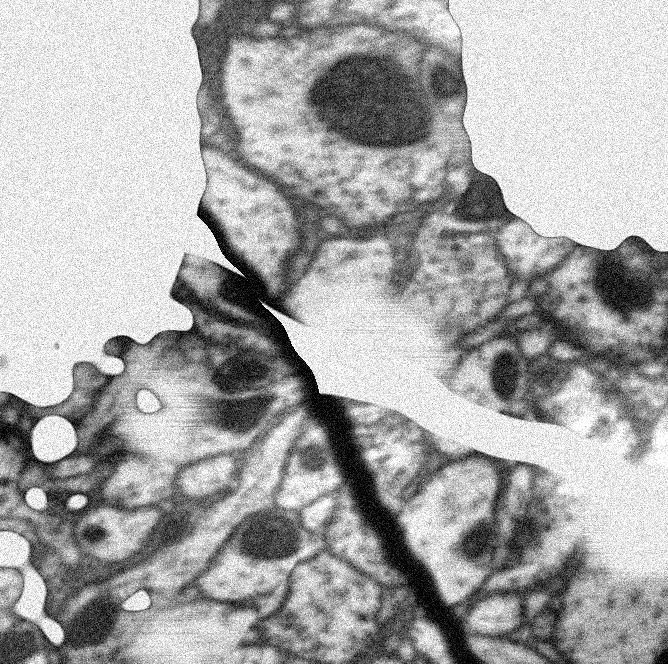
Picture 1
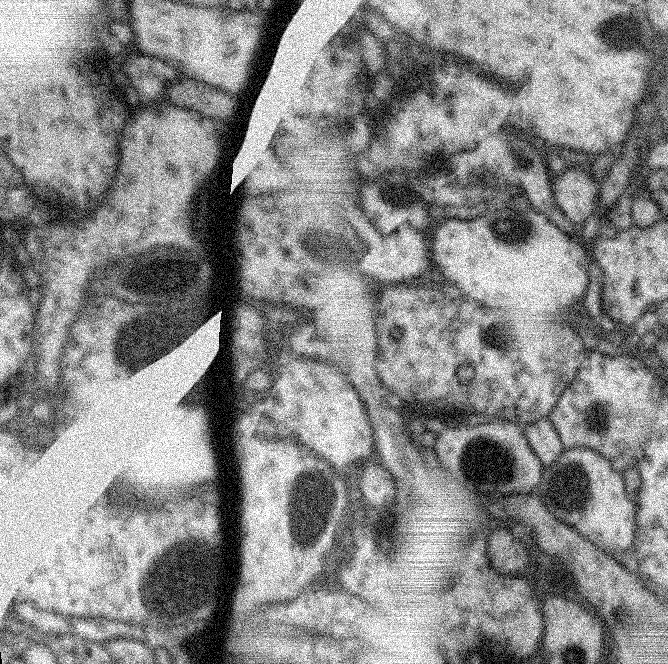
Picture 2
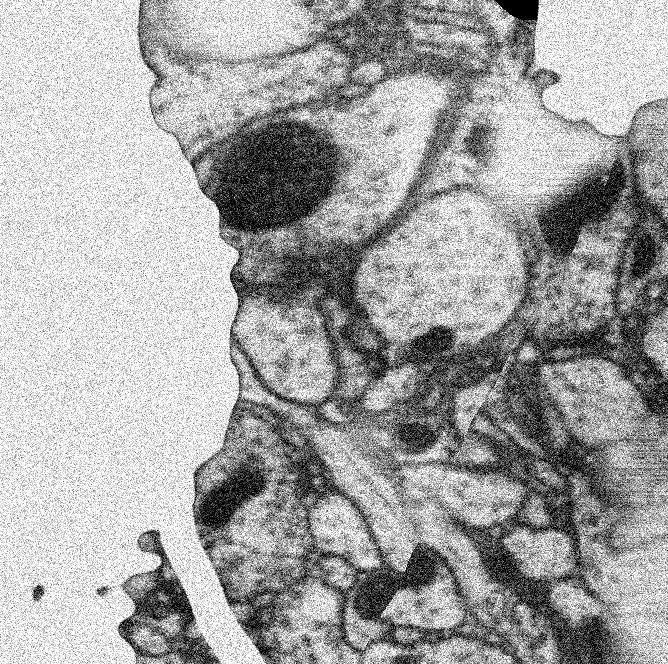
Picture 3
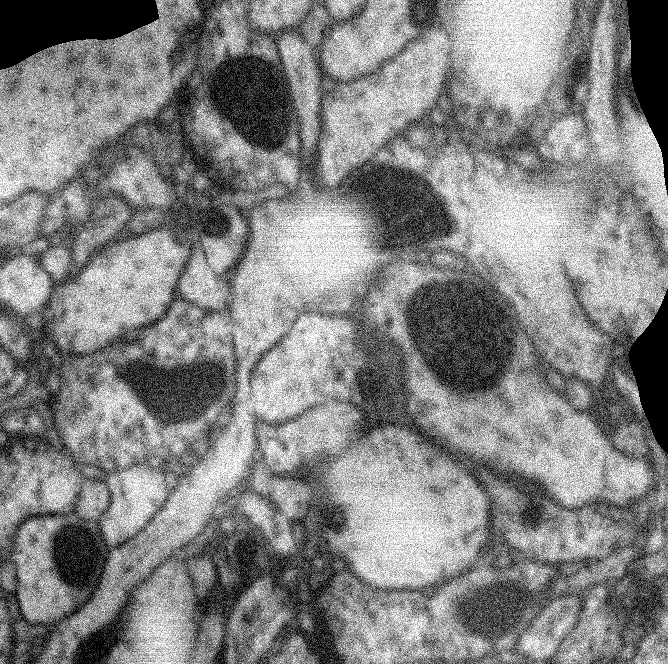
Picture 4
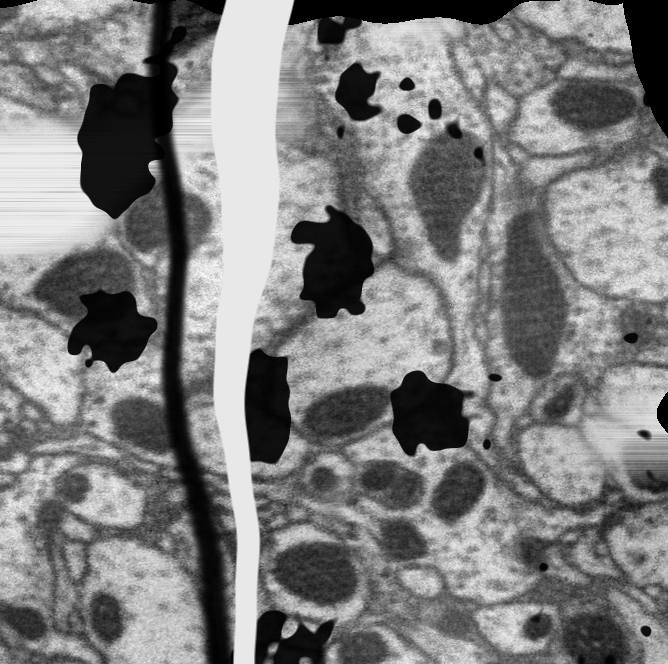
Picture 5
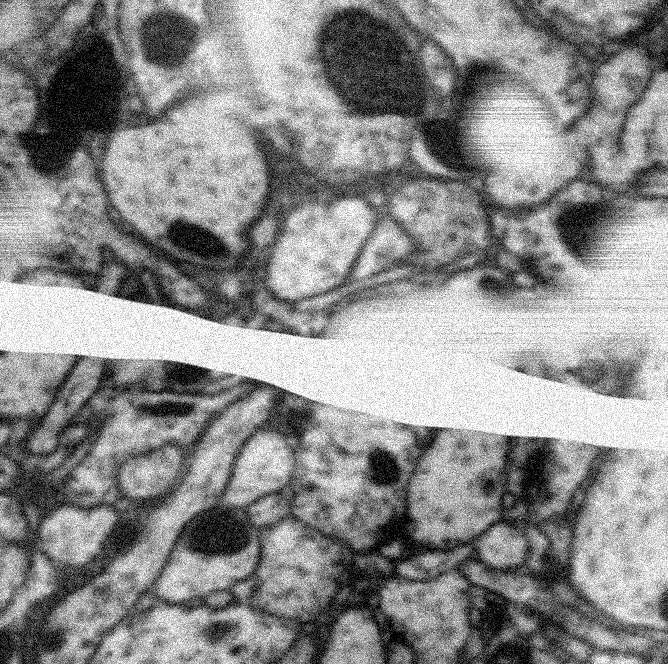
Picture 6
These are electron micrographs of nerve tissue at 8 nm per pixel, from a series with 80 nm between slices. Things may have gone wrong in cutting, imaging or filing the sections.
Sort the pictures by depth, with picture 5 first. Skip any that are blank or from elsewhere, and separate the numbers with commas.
5, 2, 1, 6, 3, 4

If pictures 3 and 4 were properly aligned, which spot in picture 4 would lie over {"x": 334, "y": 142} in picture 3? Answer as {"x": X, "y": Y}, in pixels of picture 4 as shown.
{"x": 502, "y": 373}

